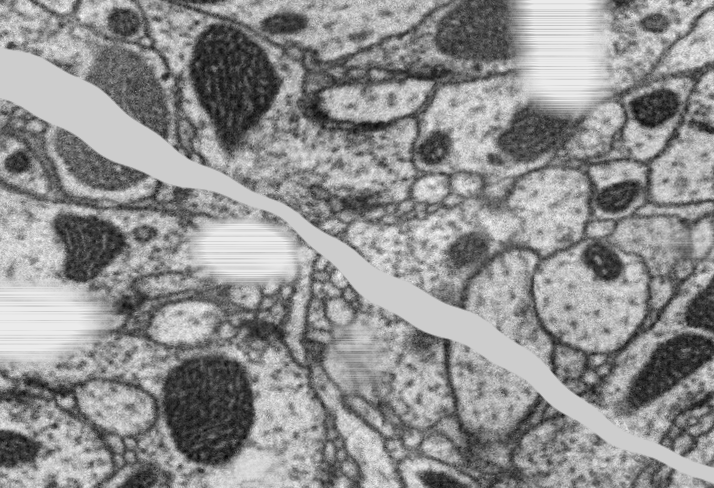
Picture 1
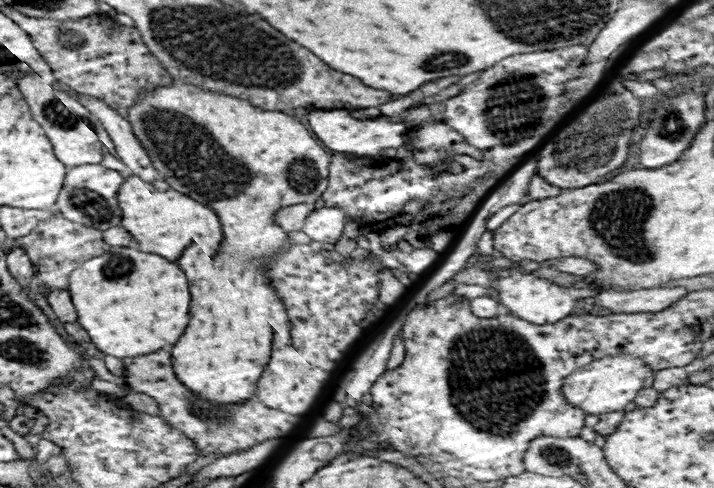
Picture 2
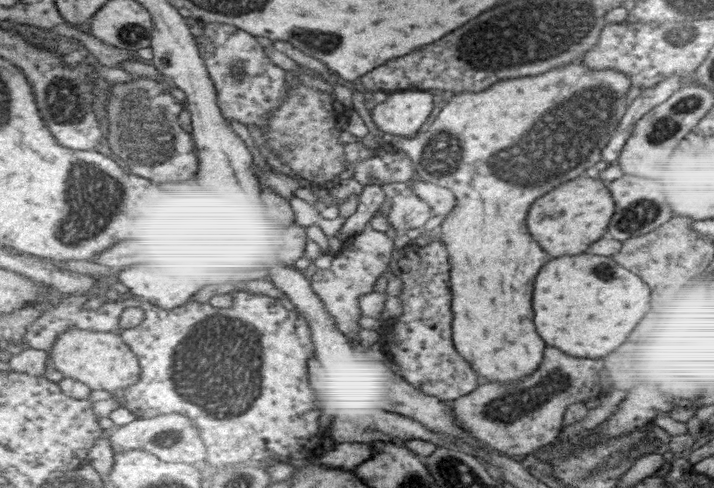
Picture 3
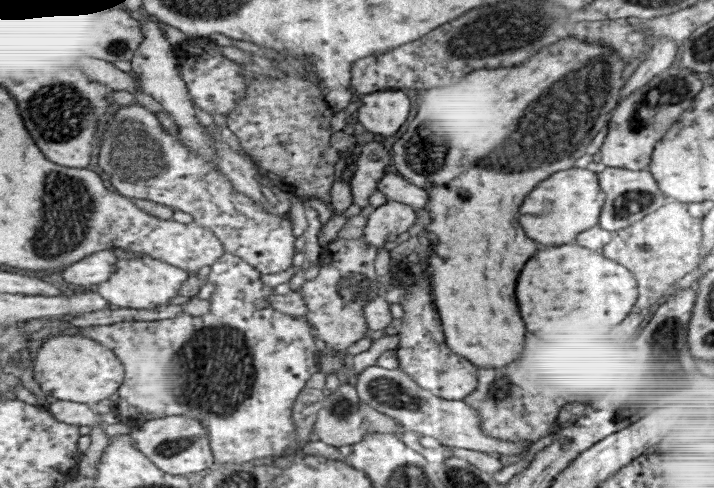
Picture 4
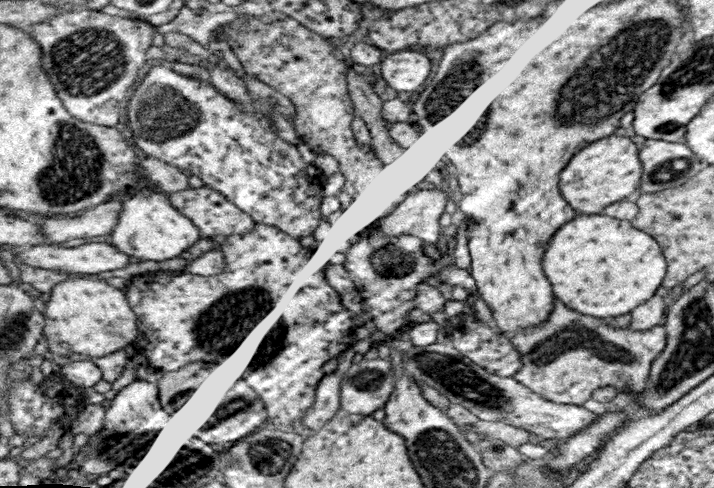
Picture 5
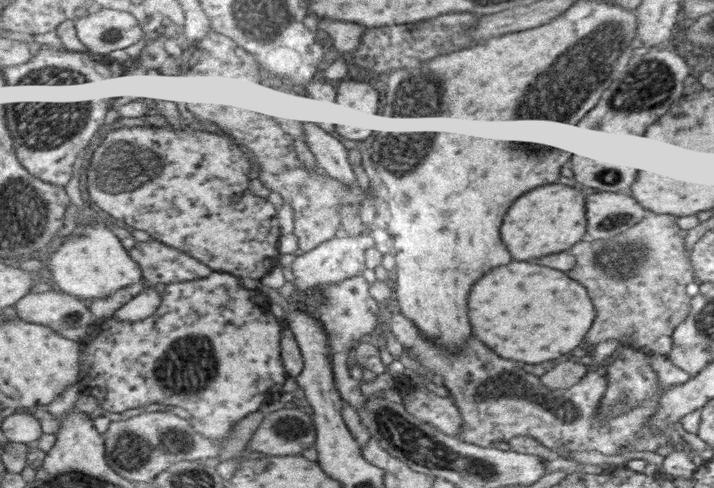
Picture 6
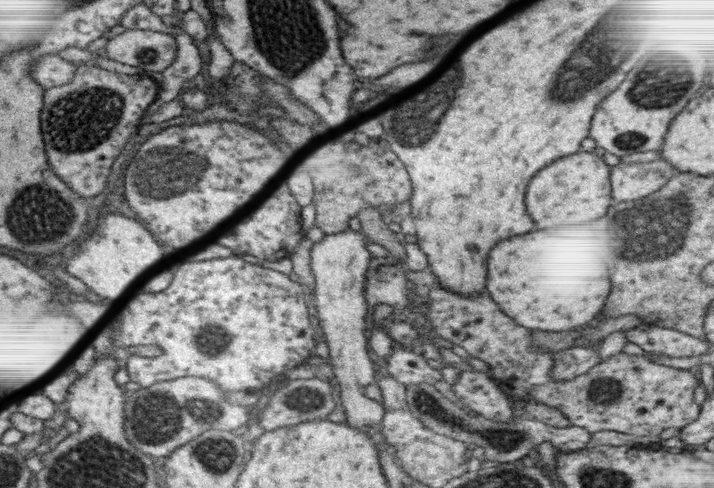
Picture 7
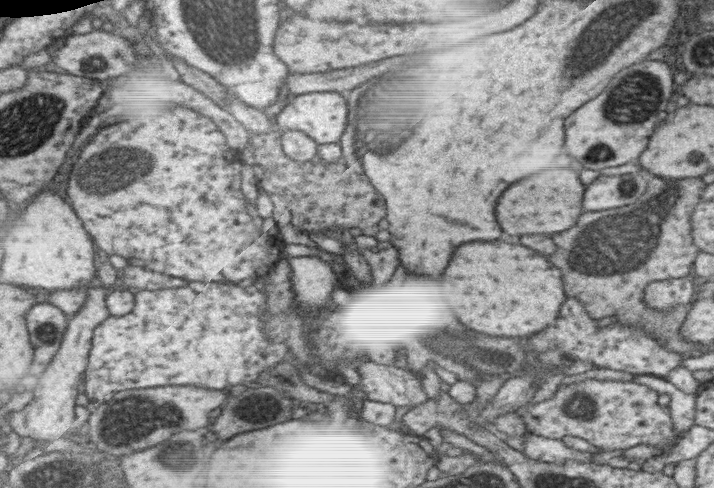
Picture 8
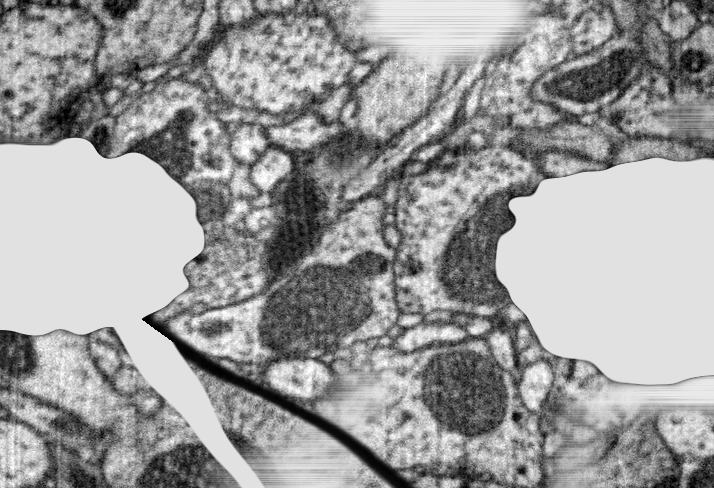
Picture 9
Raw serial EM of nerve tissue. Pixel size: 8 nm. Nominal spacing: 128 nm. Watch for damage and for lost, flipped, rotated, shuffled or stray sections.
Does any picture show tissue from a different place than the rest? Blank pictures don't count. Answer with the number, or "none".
9

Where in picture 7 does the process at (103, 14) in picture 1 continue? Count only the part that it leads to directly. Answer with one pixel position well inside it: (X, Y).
(148, 52)

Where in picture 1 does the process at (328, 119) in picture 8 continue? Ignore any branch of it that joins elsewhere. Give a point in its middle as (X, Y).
(376, 104)

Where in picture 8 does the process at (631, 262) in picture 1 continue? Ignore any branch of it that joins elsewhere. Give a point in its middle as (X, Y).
(500, 289)

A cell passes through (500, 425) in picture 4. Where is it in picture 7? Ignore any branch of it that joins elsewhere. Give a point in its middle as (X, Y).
(633, 395)

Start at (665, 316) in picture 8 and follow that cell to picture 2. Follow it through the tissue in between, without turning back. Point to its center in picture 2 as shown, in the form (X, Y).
(56, 246)

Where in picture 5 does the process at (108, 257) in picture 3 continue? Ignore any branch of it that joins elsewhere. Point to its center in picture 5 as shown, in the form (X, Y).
(102, 220)

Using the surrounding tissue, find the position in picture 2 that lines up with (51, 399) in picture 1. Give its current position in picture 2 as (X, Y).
(657, 387)

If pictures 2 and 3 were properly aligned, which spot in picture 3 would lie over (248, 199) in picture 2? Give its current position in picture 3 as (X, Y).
(495, 186)

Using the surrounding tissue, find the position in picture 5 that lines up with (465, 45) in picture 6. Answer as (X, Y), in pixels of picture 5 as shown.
(513, 7)

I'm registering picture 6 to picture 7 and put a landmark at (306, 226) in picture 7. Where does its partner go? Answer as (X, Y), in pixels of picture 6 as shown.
(289, 245)

